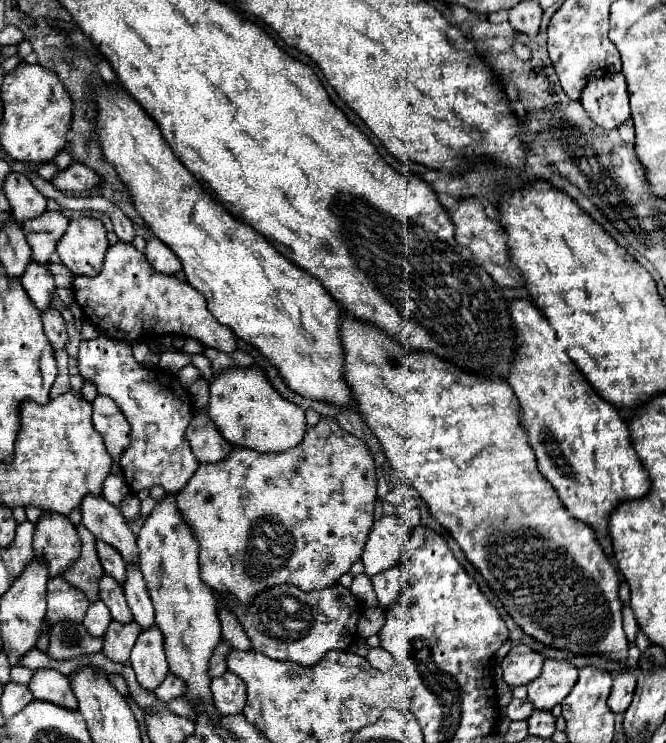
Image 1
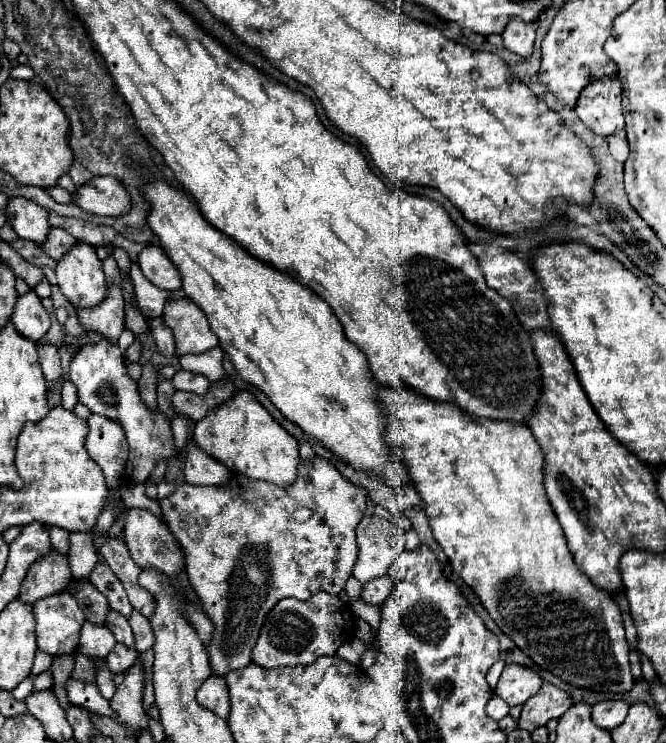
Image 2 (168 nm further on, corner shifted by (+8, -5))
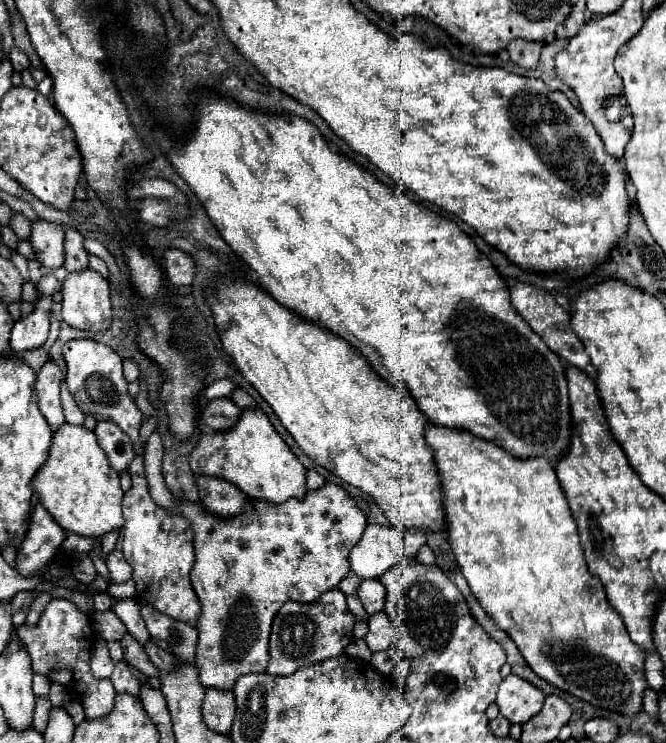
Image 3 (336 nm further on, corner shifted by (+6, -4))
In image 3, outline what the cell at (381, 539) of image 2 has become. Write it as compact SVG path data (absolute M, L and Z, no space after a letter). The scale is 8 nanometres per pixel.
M367 524L361 540L349 552L351 570L363 578L379 578L403 556L403 534L393 526Z

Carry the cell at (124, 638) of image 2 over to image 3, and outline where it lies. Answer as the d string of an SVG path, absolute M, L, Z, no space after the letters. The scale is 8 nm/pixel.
M125 632L123 640L121 640L121 648L123 648L123 656L125 656L125 660L127 660L131 666L135 666L137 670L141 670L141 672L149 678L149 684L157 688L157 686L159 686L157 668L151 664L151 660L149 660L149 656L145 654L143 646L141 646L135 638L131 638L129 632Z

